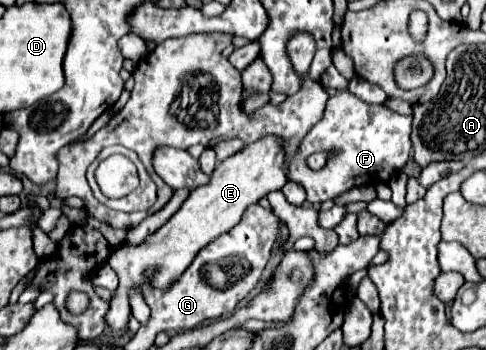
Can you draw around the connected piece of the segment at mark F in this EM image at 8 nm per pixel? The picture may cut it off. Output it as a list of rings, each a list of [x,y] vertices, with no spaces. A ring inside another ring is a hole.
[[[338,92],[328,98],[324,116],[300,142],[298,152],[290,160],[288,180],[300,184],[306,190],[306,200],[310,204],[322,204],[332,200],[354,186],[364,182],[388,182],[392,174],[400,172],[408,158],[412,156],[410,142],[412,116],[402,116],[386,108],[384,104],[368,104],[350,92]],[[320,150],[338,150],[324,170],[308,170],[306,158]]]

